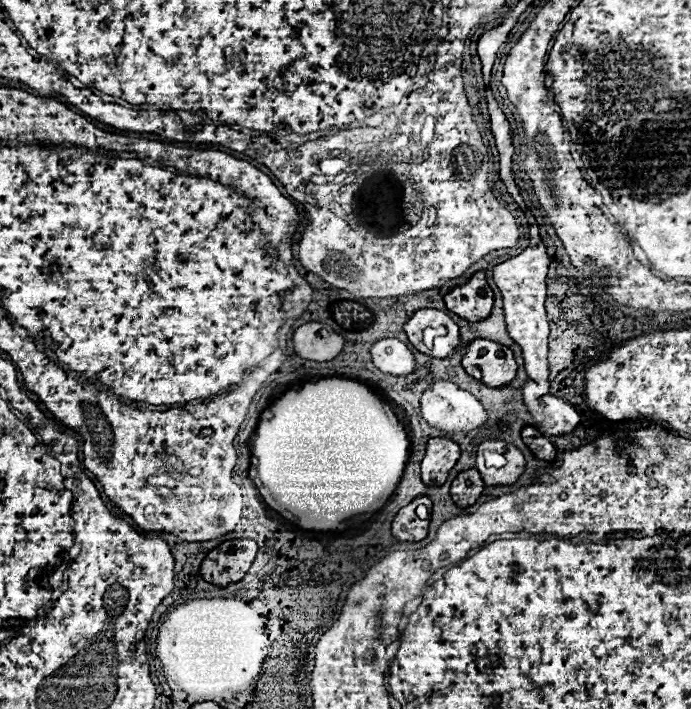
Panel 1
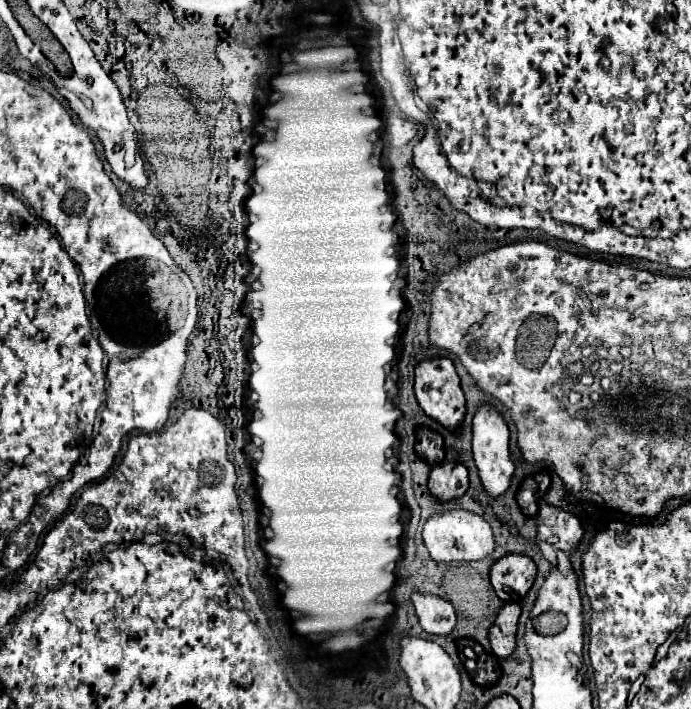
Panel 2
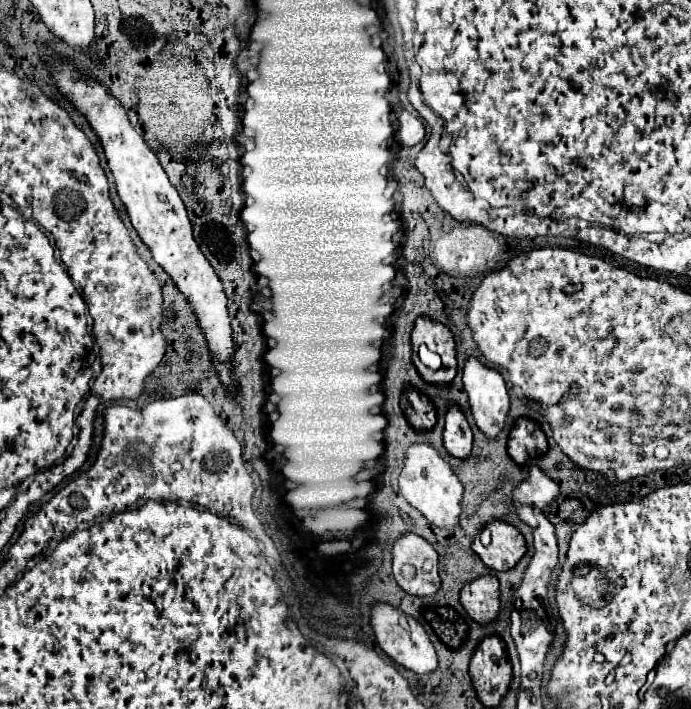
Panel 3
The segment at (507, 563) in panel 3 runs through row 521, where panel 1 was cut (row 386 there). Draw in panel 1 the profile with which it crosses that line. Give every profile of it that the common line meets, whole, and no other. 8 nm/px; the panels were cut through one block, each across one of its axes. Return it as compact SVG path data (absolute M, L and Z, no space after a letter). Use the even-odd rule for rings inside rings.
M484 338L470 340L466 354L462 356L462 366L470 376L492 388L500 388L516 376L516 360L512 350Z

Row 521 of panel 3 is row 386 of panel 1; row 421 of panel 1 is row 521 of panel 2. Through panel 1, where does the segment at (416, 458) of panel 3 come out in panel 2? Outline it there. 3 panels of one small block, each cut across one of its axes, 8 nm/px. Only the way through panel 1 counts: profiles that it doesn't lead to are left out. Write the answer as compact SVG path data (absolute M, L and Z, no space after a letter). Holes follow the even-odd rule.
M466 508L432 512L432 516L422 526L422 538L430 556L436 562L470 562L486 558L494 550L494 536L490 524L482 516Z

